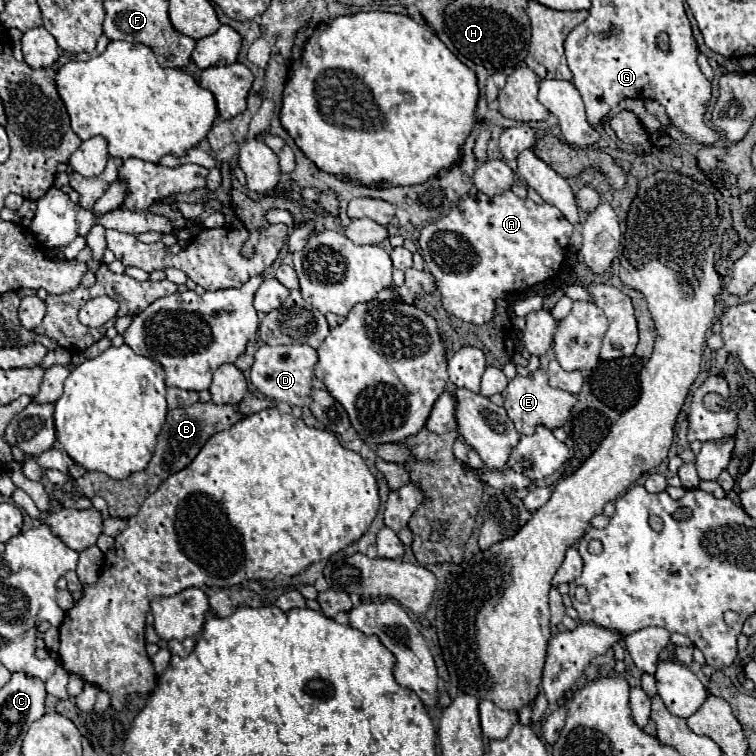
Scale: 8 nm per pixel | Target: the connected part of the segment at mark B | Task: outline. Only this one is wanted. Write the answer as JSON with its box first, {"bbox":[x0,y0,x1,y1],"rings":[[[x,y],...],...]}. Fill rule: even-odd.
{"bbox":[74,401,242,519],"rings":[[[212,401],[208,403],[194,403],[190,407],[180,407],[180,409],[172,409],[168,411],[166,423],[158,435],[158,445],[156,445],[156,453],[152,455],[152,461],[148,463],[146,469],[132,473],[128,479],[124,481],[116,481],[104,473],[96,473],[96,471],[86,471],[80,479],[74,479],[74,489],[78,495],[92,499],[94,495],[100,495],[106,499],[110,515],[118,517],[118,519],[128,519],[132,515],[138,513],[138,505],[158,489],[158,485],[172,473],[184,469],[186,465],[190,465],[190,461],[198,455],[198,451],[202,449],[202,445],[218,431],[230,429],[234,423],[238,423],[242,419],[242,415],[238,413],[238,409],[234,405],[214,405]]]}

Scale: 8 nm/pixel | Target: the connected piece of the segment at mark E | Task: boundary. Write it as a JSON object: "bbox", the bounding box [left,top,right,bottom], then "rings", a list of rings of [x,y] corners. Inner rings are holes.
{"bbox":[502,369,578,435],"rings":[[[536,369],[534,375],[516,375],[504,389],[502,397],[504,397],[504,409],[508,411],[510,421],[516,425],[516,429],[522,435],[532,435],[538,425],[544,425],[550,431],[562,427],[568,421],[570,411],[578,401],[576,395],[550,387],[548,375],[542,369]]]}

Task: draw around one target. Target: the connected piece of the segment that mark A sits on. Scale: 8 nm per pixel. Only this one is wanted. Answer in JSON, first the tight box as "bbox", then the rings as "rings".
{"bbox":[418,191,572,325],"rings":[[[506,191],[494,197],[476,193],[462,199],[456,207],[450,209],[446,217],[422,229],[418,245],[426,269],[438,283],[444,309],[462,321],[482,325],[494,317],[496,299],[556,277],[564,261],[570,237],[572,223],[562,215],[560,209],[548,203],[536,205],[532,199],[520,199],[512,191]]]}

